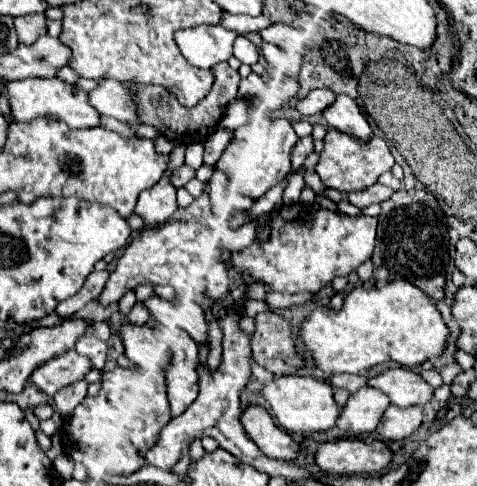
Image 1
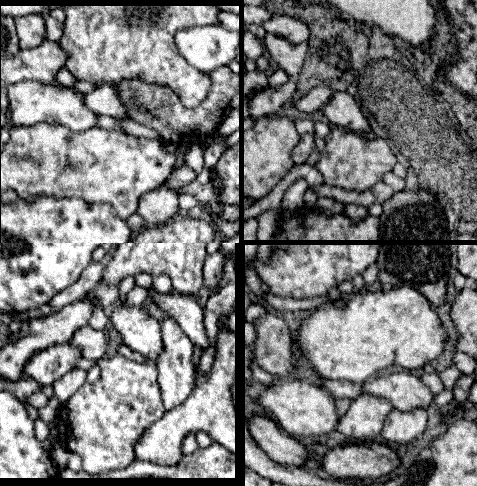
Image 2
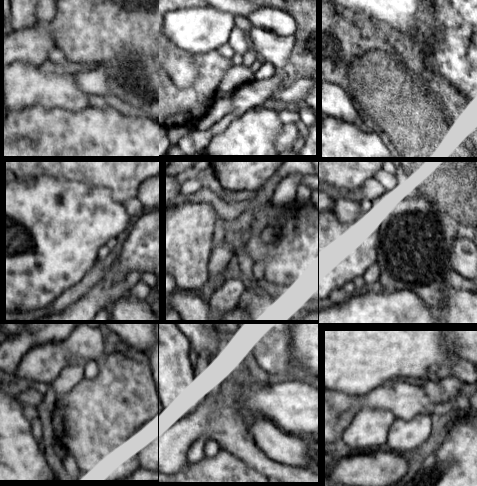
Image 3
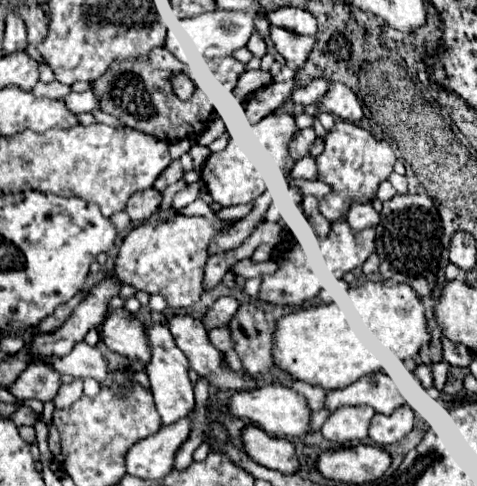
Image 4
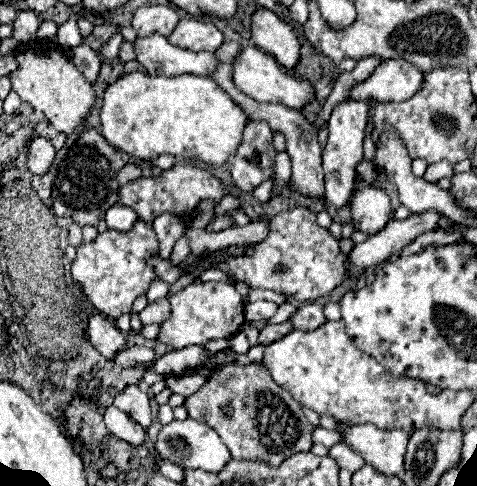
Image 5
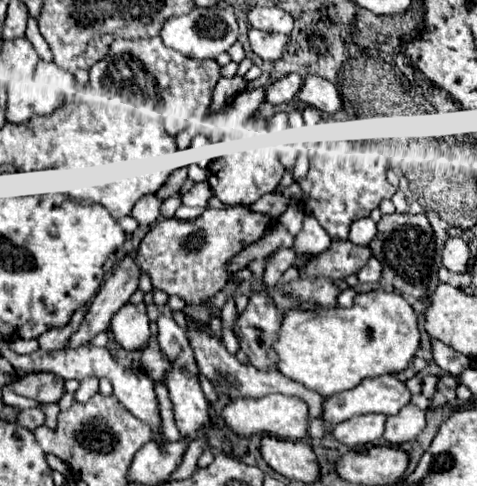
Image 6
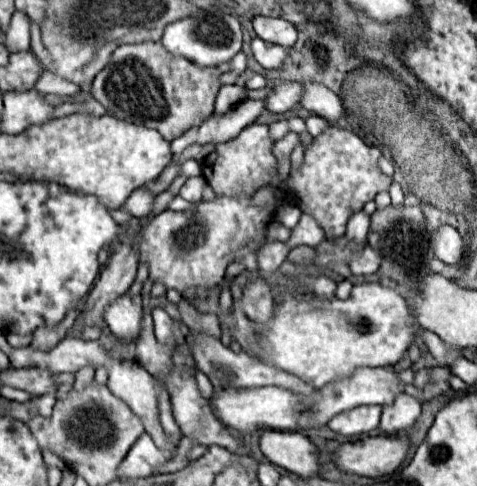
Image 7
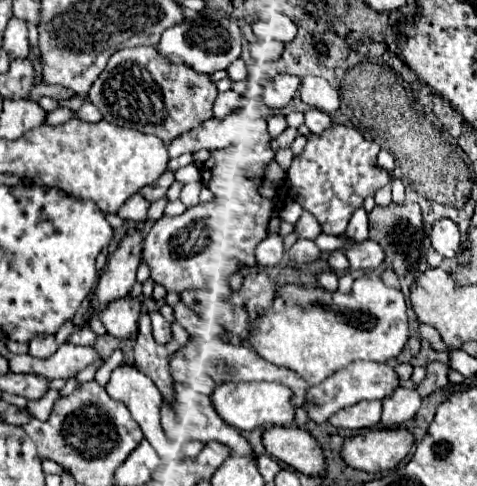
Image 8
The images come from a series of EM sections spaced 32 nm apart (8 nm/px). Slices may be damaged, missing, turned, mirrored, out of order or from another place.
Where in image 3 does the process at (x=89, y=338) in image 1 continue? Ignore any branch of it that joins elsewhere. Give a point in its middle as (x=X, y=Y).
(x=87, y=343)

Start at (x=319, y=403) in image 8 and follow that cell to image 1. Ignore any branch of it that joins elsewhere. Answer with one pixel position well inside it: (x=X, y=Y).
(x=405, y=388)

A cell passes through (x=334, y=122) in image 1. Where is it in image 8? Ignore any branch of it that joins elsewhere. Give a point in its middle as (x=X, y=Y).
(x=318, y=93)

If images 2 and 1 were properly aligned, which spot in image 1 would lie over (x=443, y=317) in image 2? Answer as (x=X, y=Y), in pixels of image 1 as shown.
(x=439, y=312)

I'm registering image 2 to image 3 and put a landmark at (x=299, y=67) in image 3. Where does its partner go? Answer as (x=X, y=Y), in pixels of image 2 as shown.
(x=311, y=75)

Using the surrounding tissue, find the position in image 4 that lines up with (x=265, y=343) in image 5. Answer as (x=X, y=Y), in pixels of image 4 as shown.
(x=171, y=164)

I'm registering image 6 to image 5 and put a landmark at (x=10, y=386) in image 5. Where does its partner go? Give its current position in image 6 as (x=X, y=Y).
(x=393, y=16)

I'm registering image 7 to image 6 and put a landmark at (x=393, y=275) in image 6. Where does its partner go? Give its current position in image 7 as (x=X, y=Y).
(x=389, y=268)

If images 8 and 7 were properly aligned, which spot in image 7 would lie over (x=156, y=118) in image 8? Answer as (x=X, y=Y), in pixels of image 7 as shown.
(x=157, y=113)

